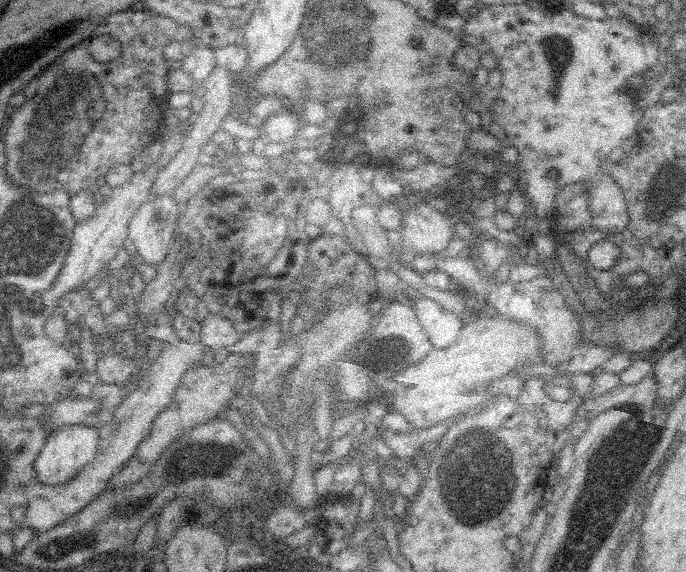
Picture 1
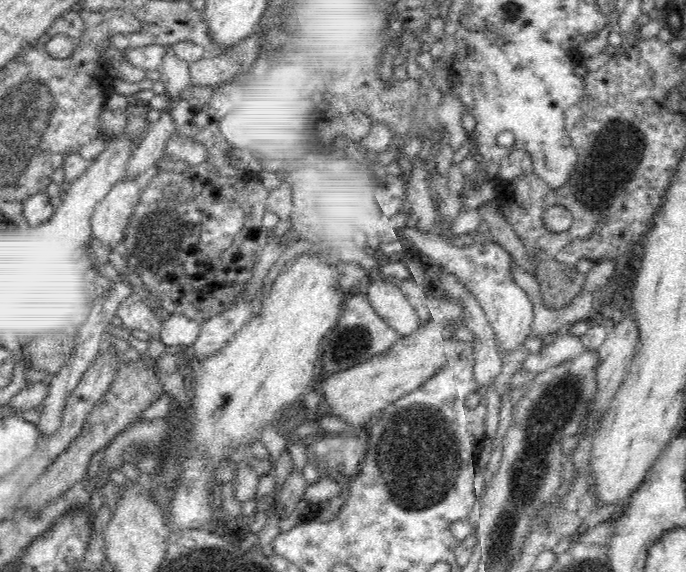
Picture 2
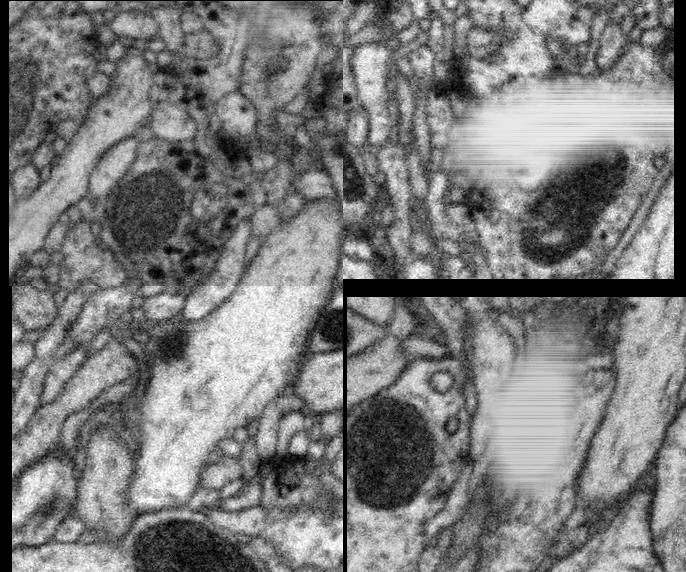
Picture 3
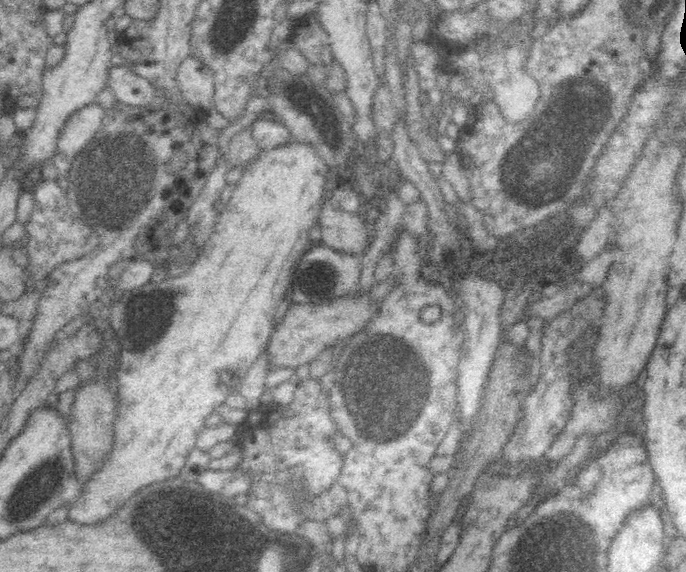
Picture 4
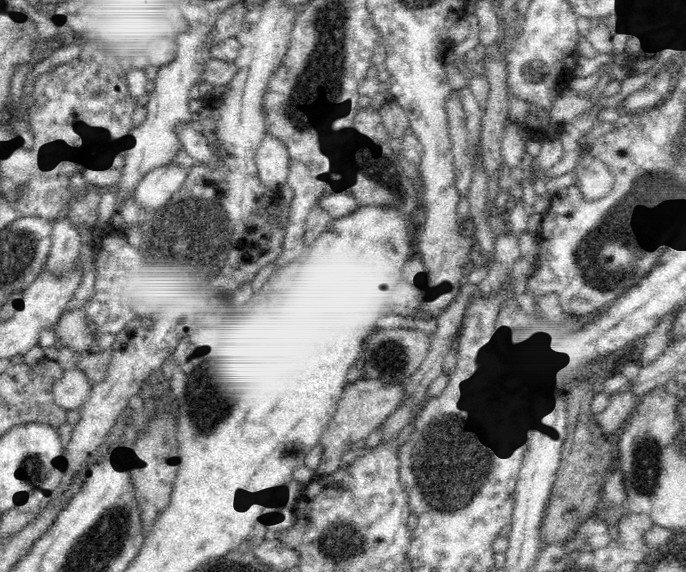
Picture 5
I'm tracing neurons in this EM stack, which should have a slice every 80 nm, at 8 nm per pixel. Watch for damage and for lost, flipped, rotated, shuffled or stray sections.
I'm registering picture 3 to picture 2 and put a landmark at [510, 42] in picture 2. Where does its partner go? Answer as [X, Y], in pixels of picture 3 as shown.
[496, 54]

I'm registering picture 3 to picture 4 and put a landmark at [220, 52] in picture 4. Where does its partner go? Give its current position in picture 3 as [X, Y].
[261, 92]

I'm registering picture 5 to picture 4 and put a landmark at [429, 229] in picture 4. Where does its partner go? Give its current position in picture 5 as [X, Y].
[501, 311]

